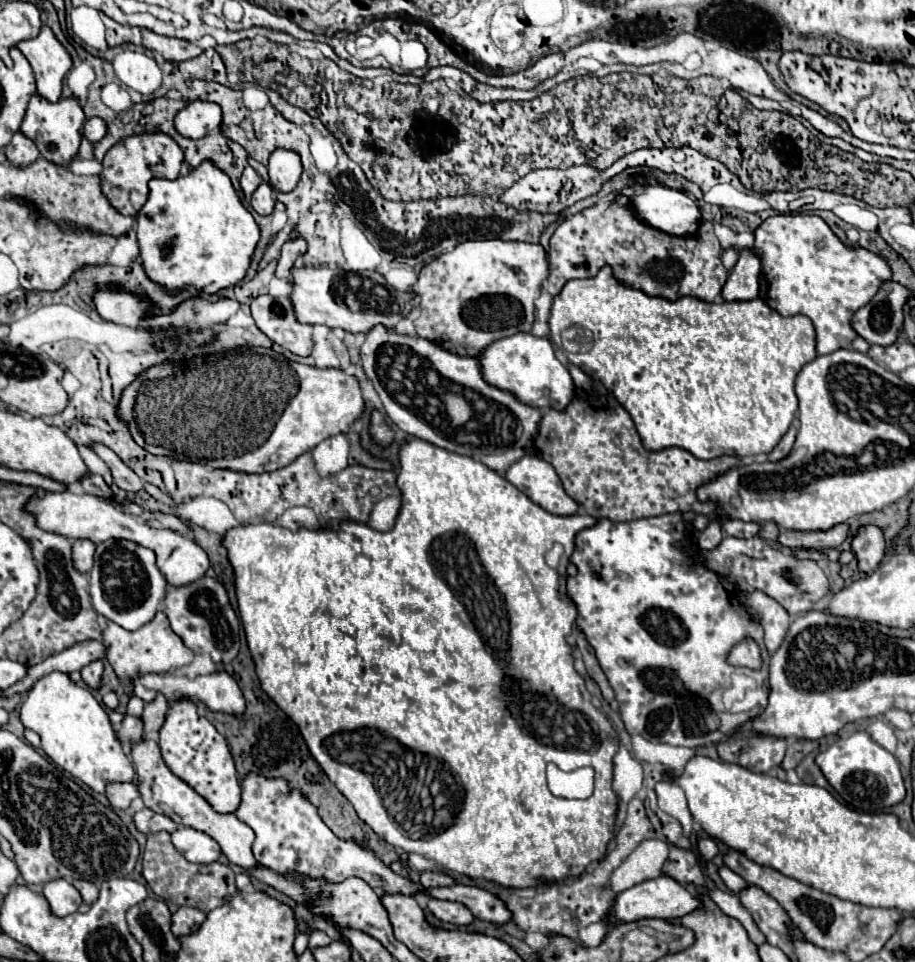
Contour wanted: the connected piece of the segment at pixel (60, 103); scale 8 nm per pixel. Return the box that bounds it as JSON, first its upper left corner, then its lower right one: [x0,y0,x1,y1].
[22,95,86,165]

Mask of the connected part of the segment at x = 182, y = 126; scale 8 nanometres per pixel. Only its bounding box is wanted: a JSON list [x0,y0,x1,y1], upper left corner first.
[176,101,222,139]

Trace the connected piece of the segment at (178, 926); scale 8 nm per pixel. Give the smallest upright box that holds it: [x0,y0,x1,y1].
[172,907,206,935]

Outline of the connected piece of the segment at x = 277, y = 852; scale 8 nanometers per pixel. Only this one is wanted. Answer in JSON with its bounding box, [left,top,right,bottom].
[236,773,424,897]

